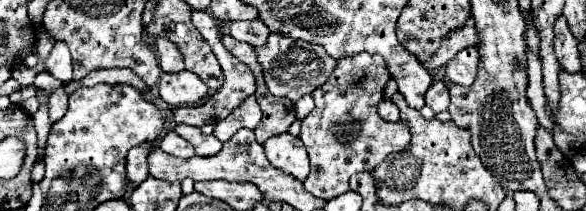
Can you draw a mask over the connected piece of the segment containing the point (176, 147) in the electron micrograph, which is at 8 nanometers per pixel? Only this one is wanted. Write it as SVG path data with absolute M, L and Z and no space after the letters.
M175 131L167 133L159 147L161 147L165 153L173 155L173 157L193 157L193 155L195 155L195 149L191 147L191 143L185 141L183 137L179 137Z

